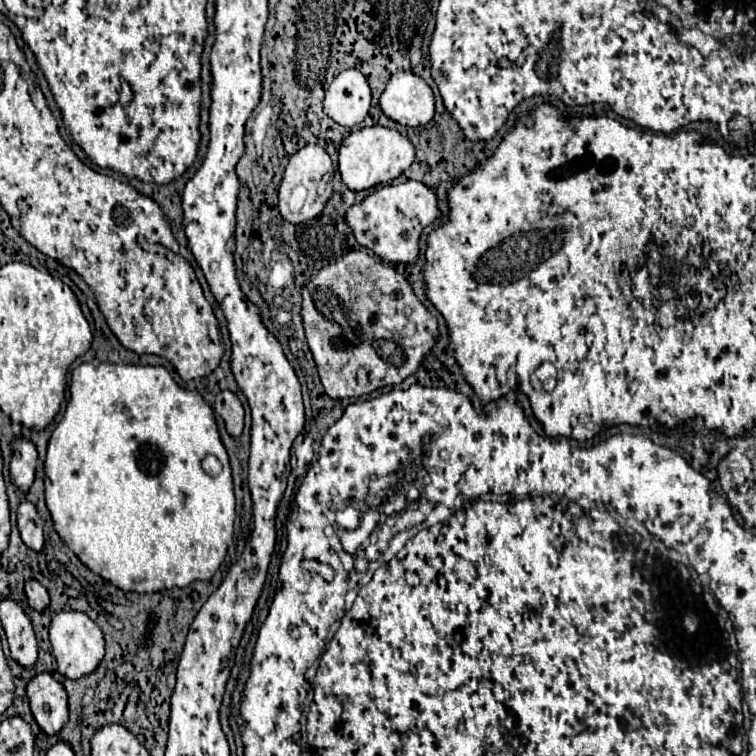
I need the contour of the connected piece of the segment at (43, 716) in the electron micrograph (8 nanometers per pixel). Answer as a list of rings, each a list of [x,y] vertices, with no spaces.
[[[40,673],[28,683],[26,695],[40,729],[46,735],[58,735],[68,723],[68,697],[64,687],[50,673]]]

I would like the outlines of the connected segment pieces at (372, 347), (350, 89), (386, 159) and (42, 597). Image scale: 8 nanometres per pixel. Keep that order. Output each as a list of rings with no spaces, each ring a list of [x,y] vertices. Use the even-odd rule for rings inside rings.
[[[350,251],[318,271],[302,291],[302,319],[322,385],[332,399],[400,385],[420,369],[438,337],[438,319],[416,297],[406,277],[362,251]]]
[[[358,69],[342,71],[328,87],[324,113],[342,127],[362,123],[370,109],[370,87]]]
[[[374,125],[374,127],[364,127],[360,131],[354,131],[342,141],[338,171],[342,183],[350,191],[364,191],[400,177],[412,165],[412,161],[414,161],[414,145],[406,137],[402,137],[394,129]]]
[[[30,579],[30,581],[26,581],[26,595],[28,595],[28,603],[30,603],[30,607],[34,609],[34,611],[38,611],[38,613],[42,613],[48,605],[50,605],[50,597],[48,597],[48,591],[38,583],[38,581],[34,581],[34,579]]]

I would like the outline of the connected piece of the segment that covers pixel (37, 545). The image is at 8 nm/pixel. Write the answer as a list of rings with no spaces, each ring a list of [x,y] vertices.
[[[24,501],[18,507],[18,529],[22,535],[22,541],[32,551],[42,551],[42,519],[36,513],[36,507],[30,501]]]

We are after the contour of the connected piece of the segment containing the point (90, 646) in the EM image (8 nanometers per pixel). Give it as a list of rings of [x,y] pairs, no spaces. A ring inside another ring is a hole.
[[[60,611],[52,617],[50,643],[52,643],[52,655],[56,657],[58,663],[58,673],[66,679],[76,681],[84,675],[94,673],[104,657],[104,637],[100,627],[80,611]]]

